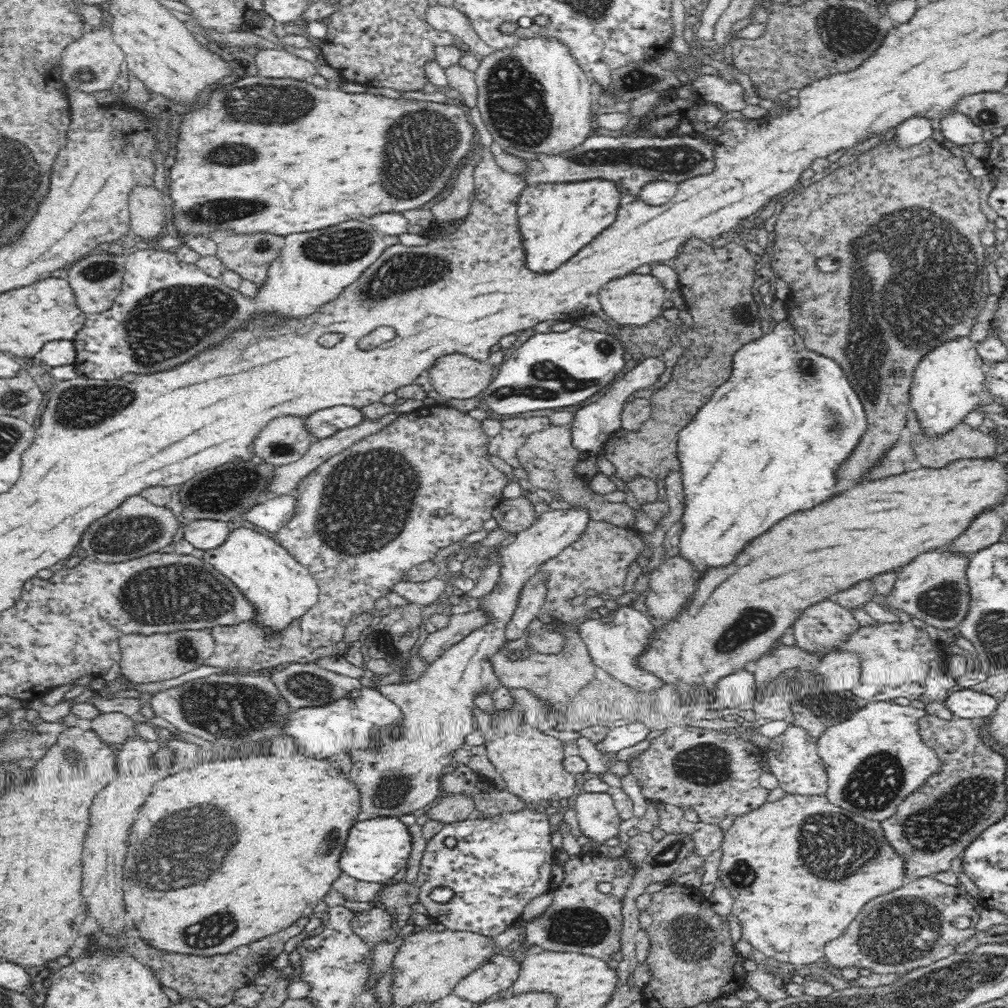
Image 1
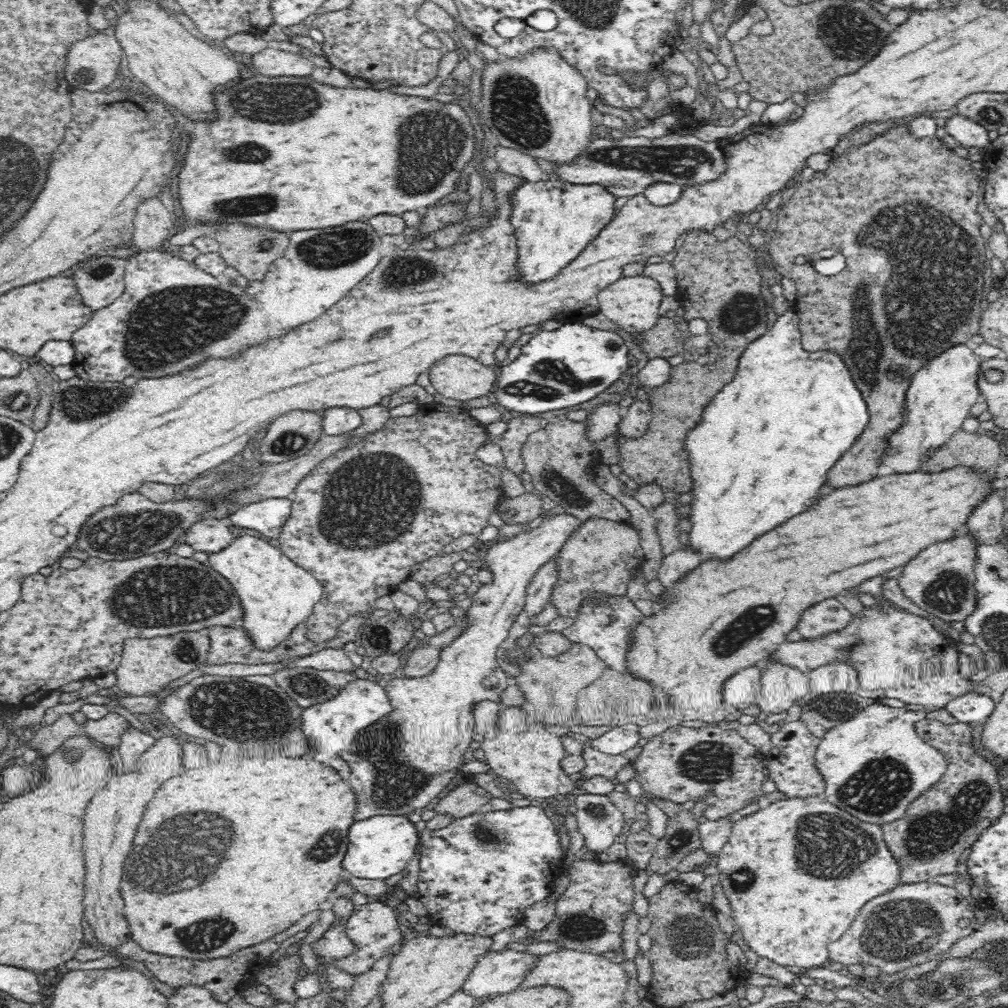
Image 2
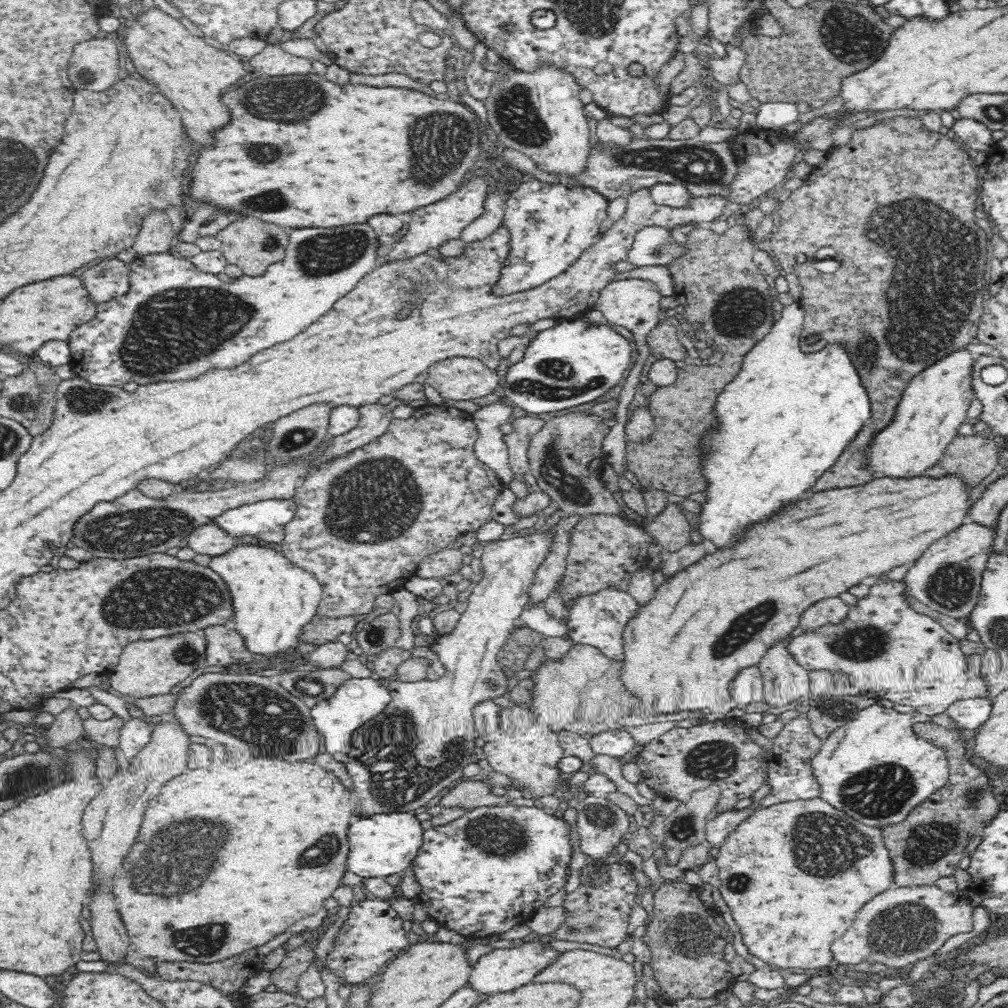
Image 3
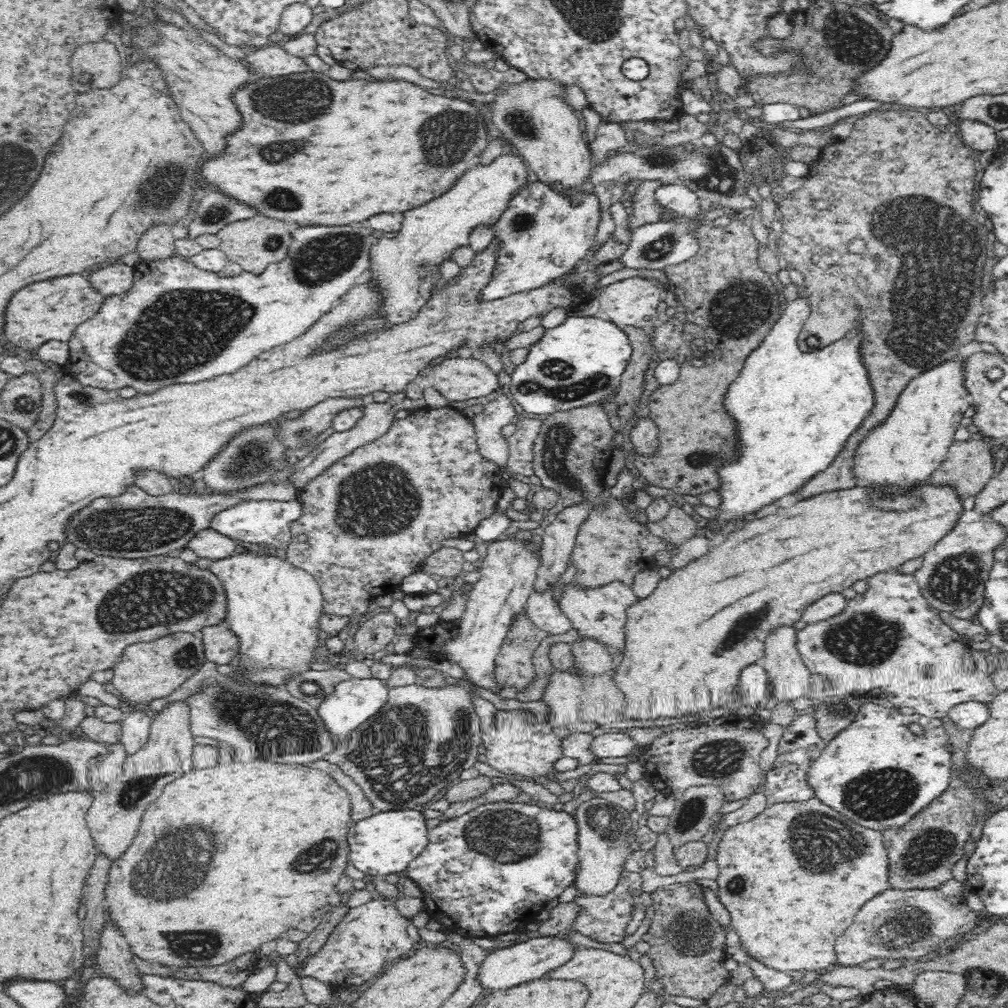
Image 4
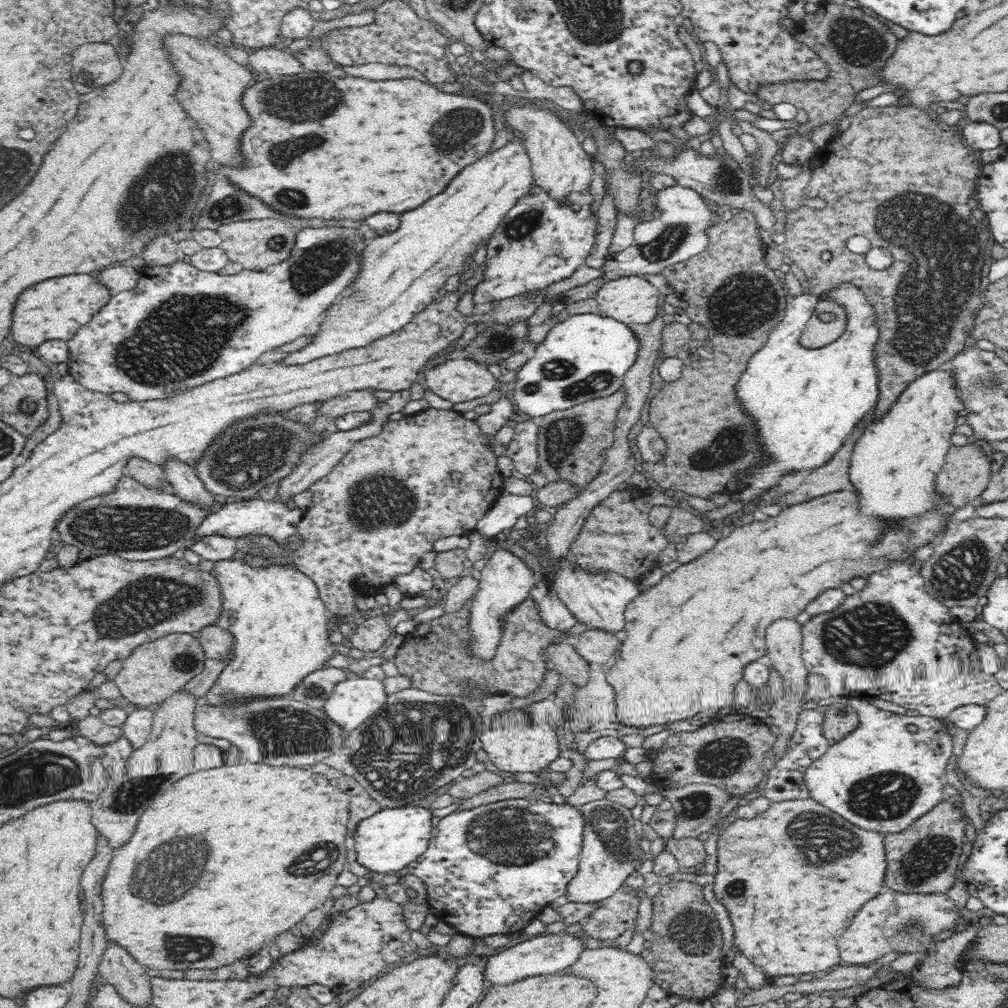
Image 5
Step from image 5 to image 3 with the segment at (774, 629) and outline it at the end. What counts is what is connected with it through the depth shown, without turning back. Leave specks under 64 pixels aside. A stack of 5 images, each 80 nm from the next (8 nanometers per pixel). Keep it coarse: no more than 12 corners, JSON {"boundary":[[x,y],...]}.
{"boundary":[[790,636],[759,663],[774,706],[812,696],[811,673],[790,653]]}

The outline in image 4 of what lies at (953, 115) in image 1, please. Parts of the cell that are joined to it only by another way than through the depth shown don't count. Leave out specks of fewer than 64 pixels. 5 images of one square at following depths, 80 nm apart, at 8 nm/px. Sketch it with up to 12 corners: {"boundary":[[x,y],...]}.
{"boundary":[[960,119],[958,134],[977,153],[1000,146],[984,122]]}

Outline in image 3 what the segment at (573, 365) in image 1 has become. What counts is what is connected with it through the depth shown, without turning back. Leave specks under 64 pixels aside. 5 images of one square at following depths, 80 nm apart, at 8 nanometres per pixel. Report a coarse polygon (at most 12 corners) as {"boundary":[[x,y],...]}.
{"boundary":[[569,314],[506,372],[506,402],[534,415],[618,386],[634,348]]}

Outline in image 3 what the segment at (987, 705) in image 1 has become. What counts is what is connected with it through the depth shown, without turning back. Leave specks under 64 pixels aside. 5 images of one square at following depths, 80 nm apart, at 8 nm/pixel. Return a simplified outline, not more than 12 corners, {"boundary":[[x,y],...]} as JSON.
{"boundary":[[990,699],[954,702],[945,712],[960,730],[973,731],[990,718]]}

